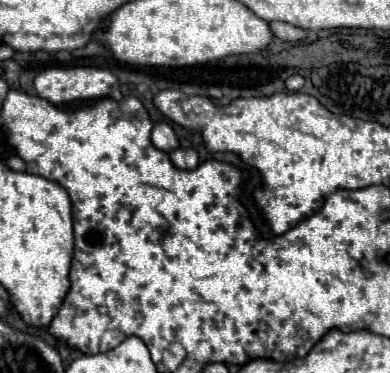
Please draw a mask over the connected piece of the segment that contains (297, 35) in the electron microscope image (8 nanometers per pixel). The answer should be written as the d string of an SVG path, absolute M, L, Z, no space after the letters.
M272 21L270 23L270 27L272 27L272 31L274 31L274 35L278 37L278 39L284 39L284 41L304 41L306 39L306 31L304 29L300 29L300 27L294 27L294 25L290 25L290 23L282 23L282 21Z

